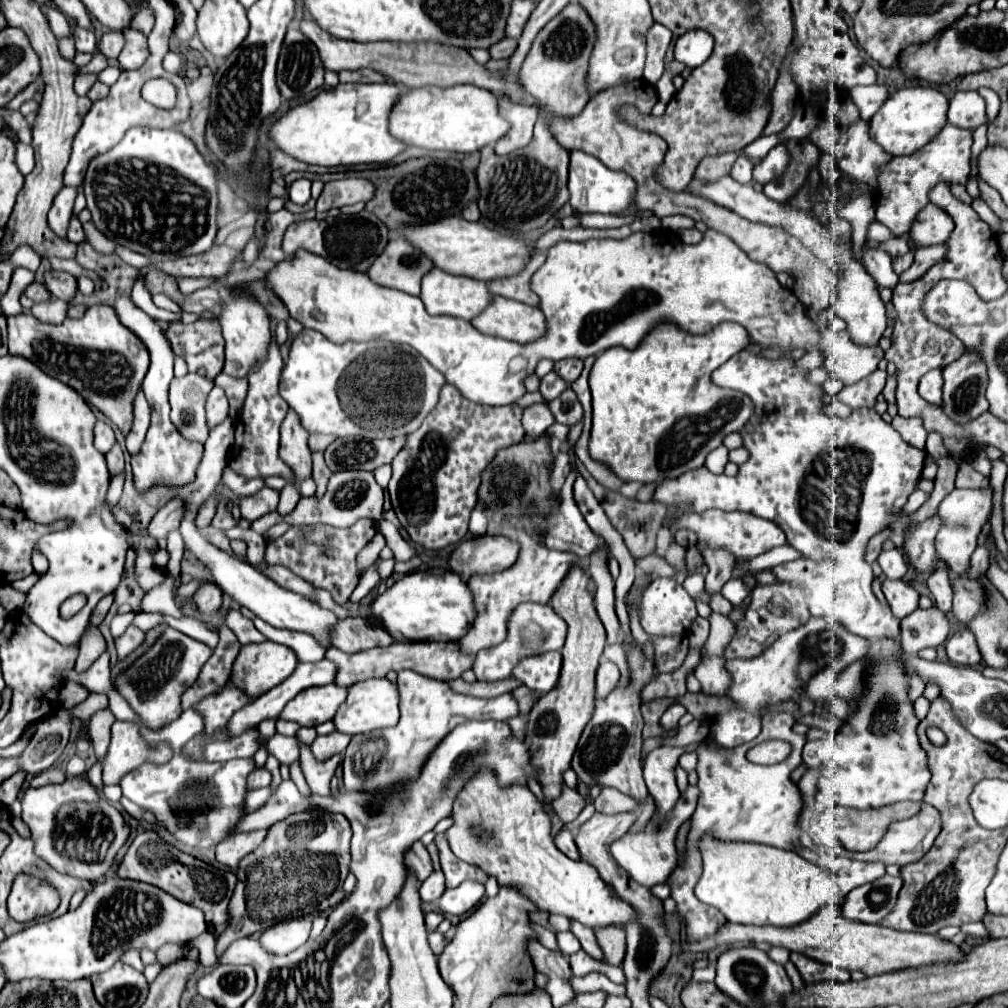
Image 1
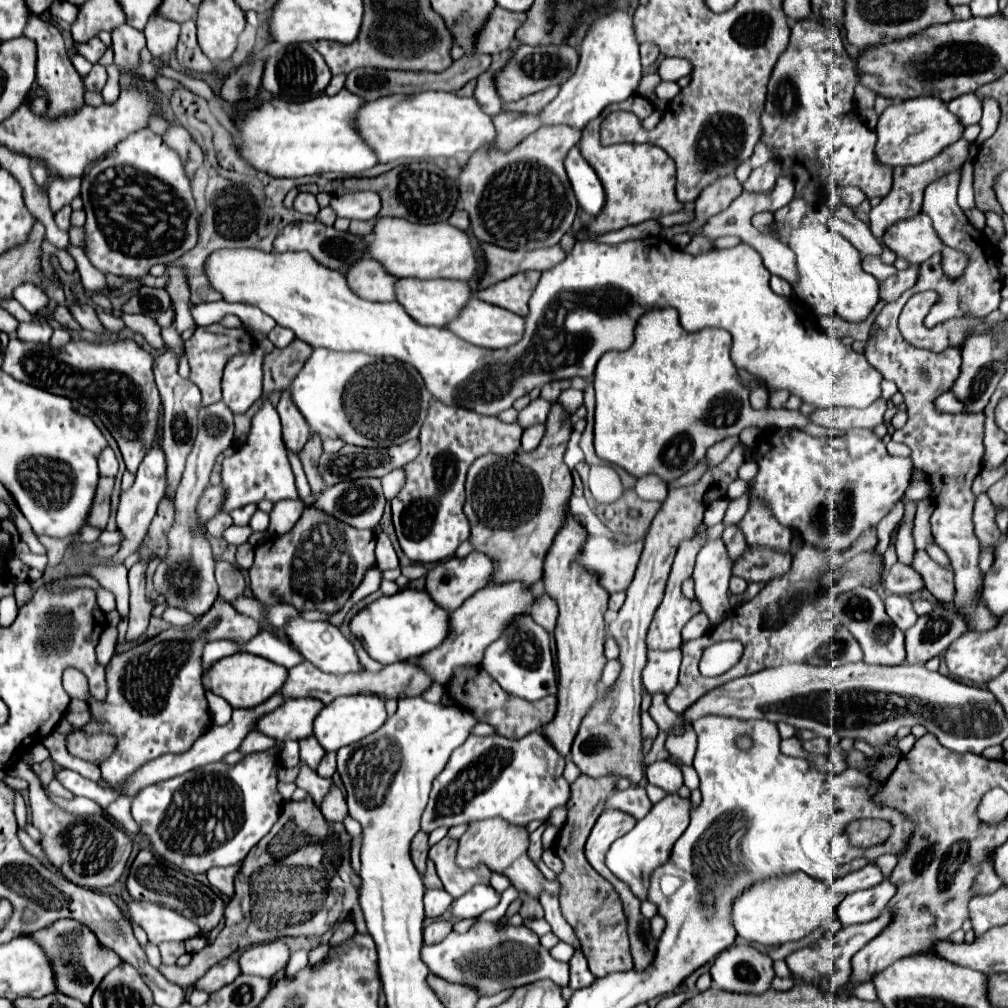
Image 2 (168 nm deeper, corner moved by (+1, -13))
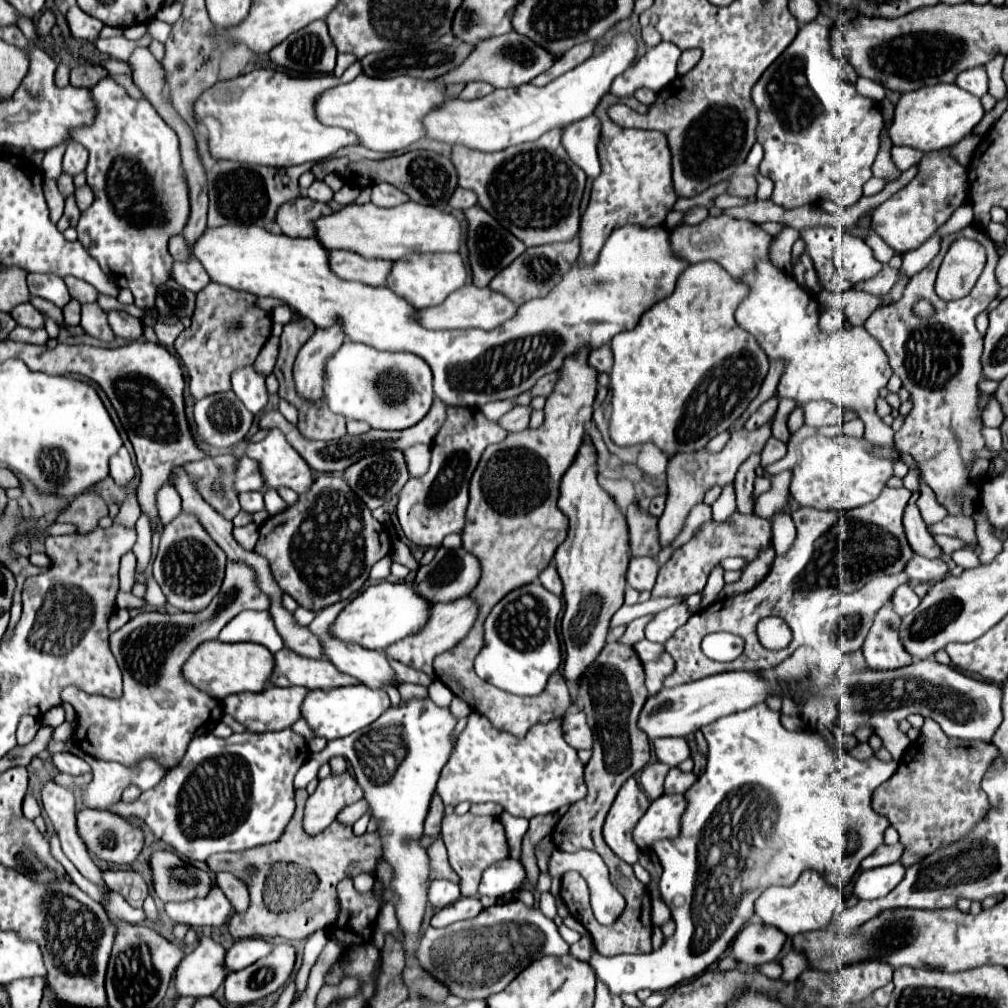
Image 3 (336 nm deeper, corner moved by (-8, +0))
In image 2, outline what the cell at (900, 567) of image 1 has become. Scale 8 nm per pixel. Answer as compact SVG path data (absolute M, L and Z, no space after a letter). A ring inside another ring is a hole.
M896 562L888 570L884 580L884 588L892 594L912 594L912 592L918 592L922 586L924 586L922 576L910 566L904 566L902 562Z

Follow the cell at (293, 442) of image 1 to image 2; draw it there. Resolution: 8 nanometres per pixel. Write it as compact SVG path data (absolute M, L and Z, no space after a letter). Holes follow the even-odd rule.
M286 390L278 402L278 414L282 420L282 438L284 438L286 450L300 454L300 448L304 448L304 444L310 438L310 428L304 422L302 414L296 410L296 406L290 402Z

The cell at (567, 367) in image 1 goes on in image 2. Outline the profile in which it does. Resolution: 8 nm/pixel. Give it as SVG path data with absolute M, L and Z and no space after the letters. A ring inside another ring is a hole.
M556 380L556 382L548 382L548 384L544 384L542 386L542 394L540 396L544 396L546 400L550 400L550 402L556 402L556 398L560 396L560 392L562 390L566 390L566 388L570 388L572 386L572 382L570 380Z

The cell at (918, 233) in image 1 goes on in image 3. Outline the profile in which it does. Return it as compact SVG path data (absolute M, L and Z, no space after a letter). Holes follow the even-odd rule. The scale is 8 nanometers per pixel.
M945 151L927 153L919 163L919 173L915 175L915 179L907 187L897 191L893 197L889 197L885 203L873 209L871 231L881 235L881 239L885 239L885 243L897 253L907 253L911 249L917 249L955 211L949 195L967 195L965 167L961 167Z

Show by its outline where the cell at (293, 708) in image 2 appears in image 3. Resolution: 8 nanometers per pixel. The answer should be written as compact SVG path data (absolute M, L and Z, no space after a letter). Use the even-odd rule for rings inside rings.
M269 685L261 693L235 693L223 699L223 709L241 723L247 731L265 733L265 731L281 731L291 727L297 719L301 719L301 703L309 691L303 687L273 687Z

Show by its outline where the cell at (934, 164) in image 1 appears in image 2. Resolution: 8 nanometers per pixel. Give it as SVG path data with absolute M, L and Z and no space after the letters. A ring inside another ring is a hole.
M960 138L952 146L944 148L938 156L930 158L928 162L922 162L922 164L916 164L916 166L898 166L898 168L894 168L894 184L892 184L892 190L870 212L870 230L872 230L872 234L876 238L882 238L884 232L892 224L896 224L896 222L900 222L904 218L912 218L912 216L920 214L920 210L922 210L922 198L924 198L924 188L928 184L932 184L934 180L946 176L948 172L960 170L962 164L968 160L968 148L970 148L970 144L964 138Z

